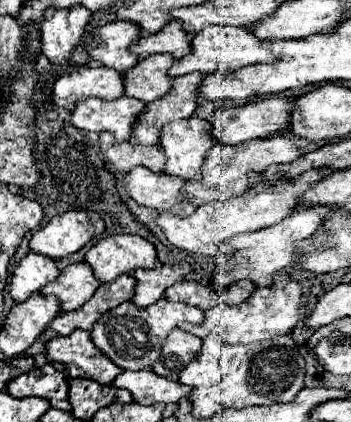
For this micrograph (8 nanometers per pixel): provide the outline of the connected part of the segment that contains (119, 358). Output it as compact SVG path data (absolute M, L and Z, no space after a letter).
M164 297L156 303L152 303L150 307L136 307L134 303L126 301L110 311L106 311L92 327L90 337L92 343L104 351L104 355L108 355L110 361L114 361L114 365L118 365L120 369L130 369L130 371L138 371L138 369L148 369L152 367L152 363L158 359L160 351L162 351L162 343L166 339L166 335L178 327L178 323L188 321L188 323L202 323L204 321L204 311L186 303L170 303Z

